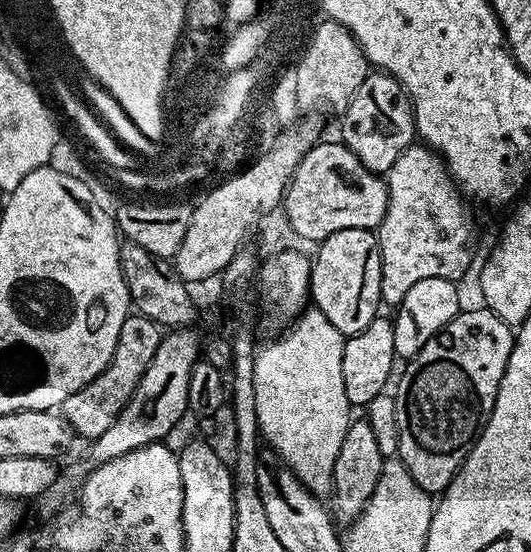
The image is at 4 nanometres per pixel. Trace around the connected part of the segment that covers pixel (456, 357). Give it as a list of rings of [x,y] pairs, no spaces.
[[[479,308],[479,310],[463,309],[435,336],[435,338],[428,340],[428,344],[424,344],[424,348],[420,348],[420,352],[416,357],[409,359],[409,361],[405,363],[406,371],[403,372],[402,379],[398,382],[398,390],[396,389],[396,393],[394,394],[394,403],[396,404],[396,428],[400,432],[397,457],[404,464],[404,468],[408,468],[412,480],[416,480],[416,484],[420,484],[420,488],[424,488],[432,496],[441,495],[442,491],[446,489],[446,485],[453,480],[456,476],[456,472],[462,466],[462,462],[468,456],[471,446],[474,445],[475,438],[482,433],[482,427],[485,426],[486,421],[489,420],[492,408],[496,404],[500,380],[504,376],[504,368],[508,368],[508,356],[512,352],[515,341],[515,331],[507,322],[496,317],[492,311],[485,308]]]

